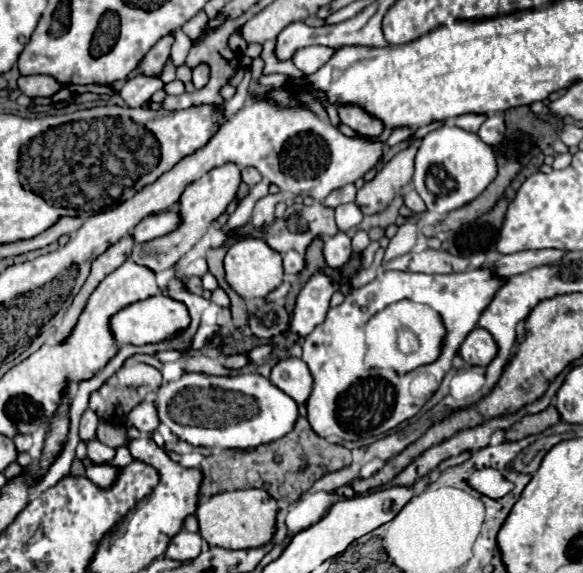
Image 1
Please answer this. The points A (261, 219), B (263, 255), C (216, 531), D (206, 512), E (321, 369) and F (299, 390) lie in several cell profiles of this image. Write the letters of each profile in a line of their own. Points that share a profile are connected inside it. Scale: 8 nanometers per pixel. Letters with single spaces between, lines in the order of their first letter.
A
B
C D
E
F

